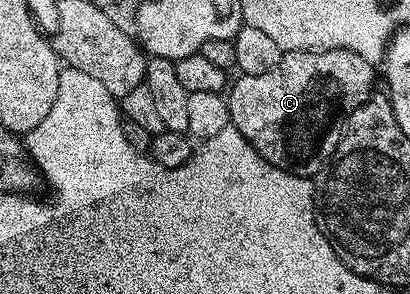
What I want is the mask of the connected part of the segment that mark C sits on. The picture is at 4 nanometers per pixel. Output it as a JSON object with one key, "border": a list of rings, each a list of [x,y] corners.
{"border":[[[288,50],[284,53],[281,64],[277,64],[277,68],[273,68],[270,72],[261,72],[261,76],[239,74],[236,77],[236,82],[234,79],[230,83],[225,97],[227,99],[227,107],[231,113],[231,125],[241,132],[241,136],[245,136],[245,140],[249,140],[249,144],[253,144],[253,148],[269,164],[273,164],[290,174],[296,174],[302,178],[311,178],[318,175],[326,167],[327,163],[331,161],[343,131],[347,128],[347,122],[353,116],[353,112],[357,112],[357,108],[361,108],[361,104],[365,104],[367,97],[376,89],[375,74],[377,78],[377,70],[373,63],[365,60],[365,56],[357,56],[357,52],[349,52],[348,50]]]}

